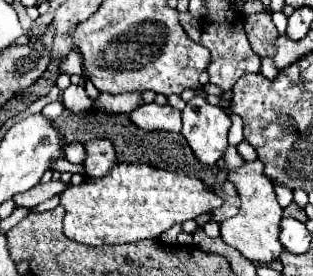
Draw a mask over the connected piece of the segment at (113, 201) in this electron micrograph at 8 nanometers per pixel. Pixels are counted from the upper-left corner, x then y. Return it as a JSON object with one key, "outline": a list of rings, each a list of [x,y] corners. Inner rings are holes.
{"outline":[[[115,164],[105,176],[87,180],[79,186],[71,186],[61,194],[61,206],[65,208],[63,218],[63,234],[69,240],[89,244],[89,246],[103,246],[103,244],[129,244],[139,242],[143,238],[157,238],[165,230],[185,220],[195,220],[203,212],[211,212],[213,208],[221,206],[223,198],[211,192],[201,180],[183,176],[177,172],[167,172],[161,168],[151,168],[145,164]]]}

